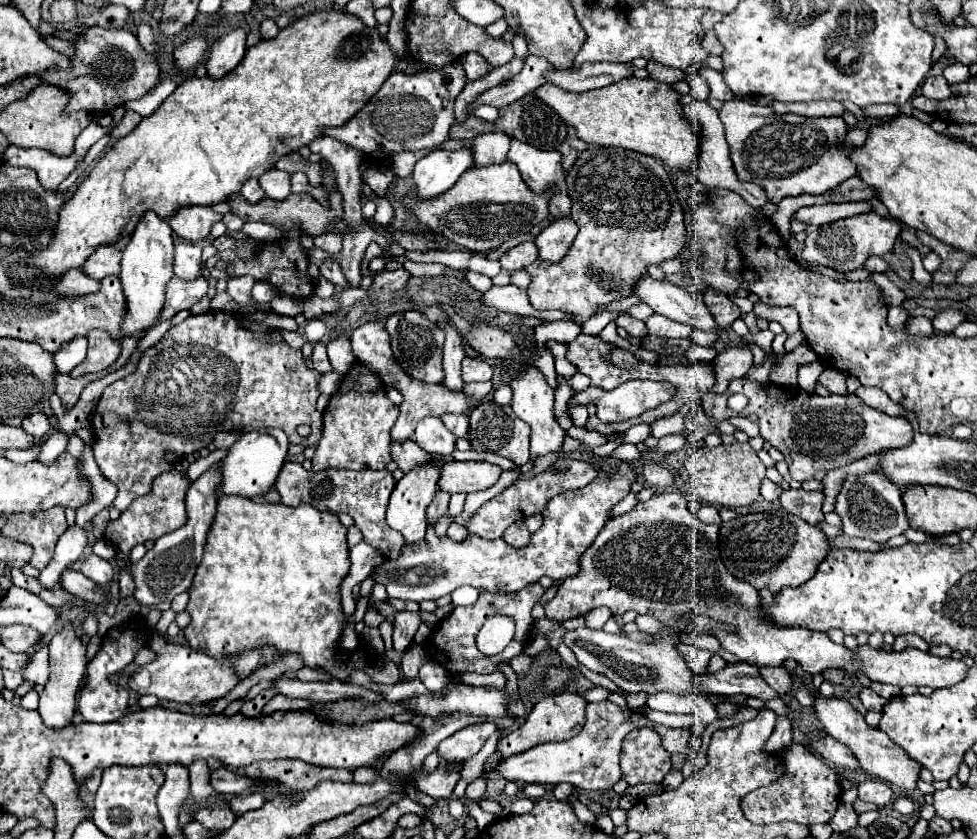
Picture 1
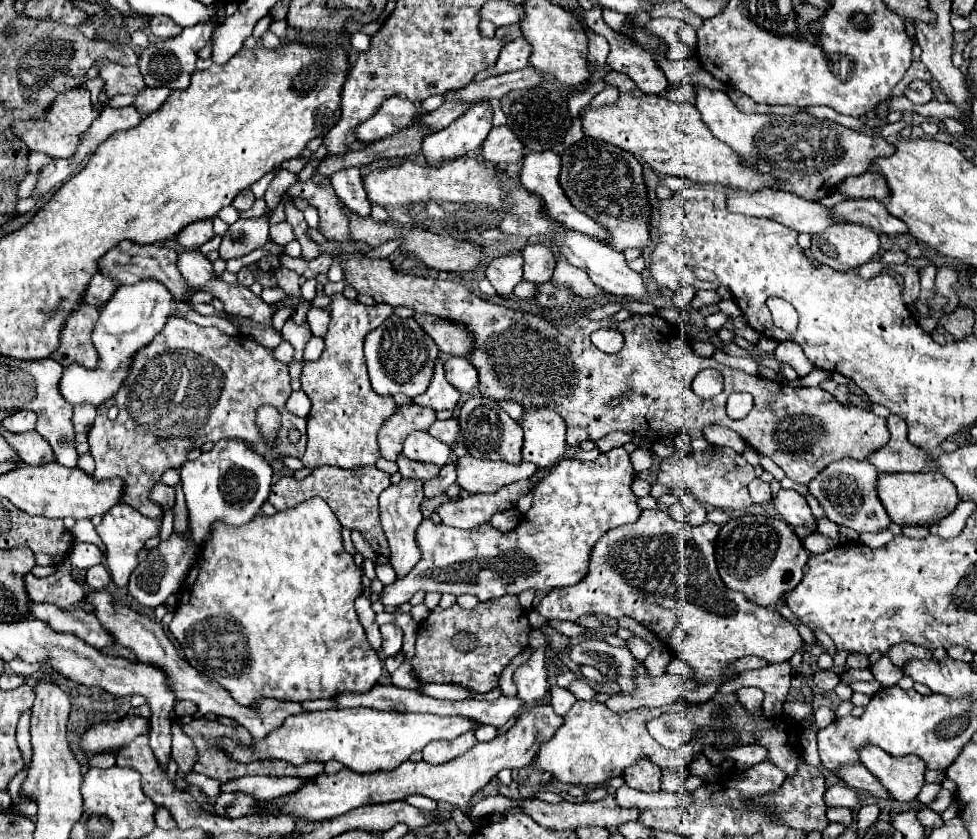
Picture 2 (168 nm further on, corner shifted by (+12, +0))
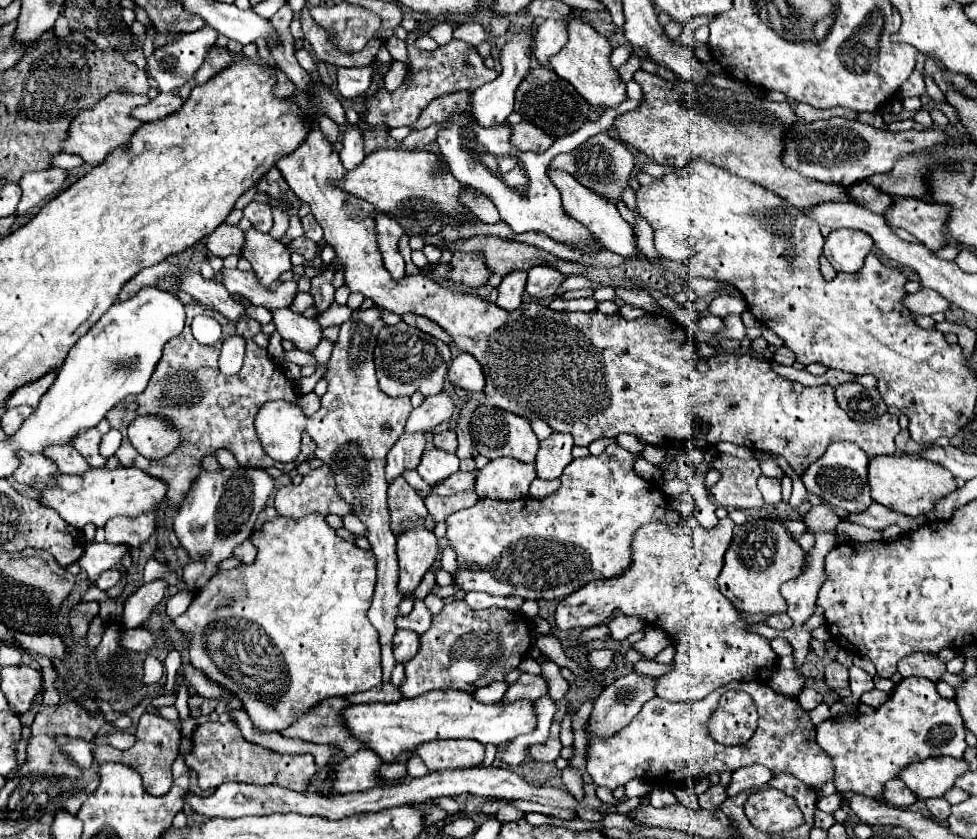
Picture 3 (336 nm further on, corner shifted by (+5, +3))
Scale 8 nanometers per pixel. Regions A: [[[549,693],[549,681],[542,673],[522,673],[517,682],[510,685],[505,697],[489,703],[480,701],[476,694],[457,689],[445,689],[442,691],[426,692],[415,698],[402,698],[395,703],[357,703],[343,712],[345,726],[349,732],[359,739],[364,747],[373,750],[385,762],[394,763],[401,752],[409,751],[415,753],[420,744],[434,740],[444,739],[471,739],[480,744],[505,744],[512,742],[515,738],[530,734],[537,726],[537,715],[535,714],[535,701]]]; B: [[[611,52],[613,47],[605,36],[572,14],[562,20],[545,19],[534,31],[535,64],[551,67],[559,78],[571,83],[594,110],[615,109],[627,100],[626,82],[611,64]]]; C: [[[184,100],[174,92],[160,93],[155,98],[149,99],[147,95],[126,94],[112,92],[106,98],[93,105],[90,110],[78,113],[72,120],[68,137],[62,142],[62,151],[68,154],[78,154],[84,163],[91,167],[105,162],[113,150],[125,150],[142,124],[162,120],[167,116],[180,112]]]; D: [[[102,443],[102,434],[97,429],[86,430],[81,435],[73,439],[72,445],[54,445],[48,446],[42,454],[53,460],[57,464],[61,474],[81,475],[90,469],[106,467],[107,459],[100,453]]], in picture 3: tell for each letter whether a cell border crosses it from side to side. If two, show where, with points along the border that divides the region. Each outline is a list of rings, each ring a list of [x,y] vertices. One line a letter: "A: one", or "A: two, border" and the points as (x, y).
A: two, border (502, 698), (507, 701), (522, 698), (534, 701)
B: two, border (566, 19), (567, 41), (548, 60), (548, 64)
C: two, border (150, 99), (147, 103), (138, 105), (131, 113), (143, 123)
D: two, border (72, 444), (82, 456), (90, 468)

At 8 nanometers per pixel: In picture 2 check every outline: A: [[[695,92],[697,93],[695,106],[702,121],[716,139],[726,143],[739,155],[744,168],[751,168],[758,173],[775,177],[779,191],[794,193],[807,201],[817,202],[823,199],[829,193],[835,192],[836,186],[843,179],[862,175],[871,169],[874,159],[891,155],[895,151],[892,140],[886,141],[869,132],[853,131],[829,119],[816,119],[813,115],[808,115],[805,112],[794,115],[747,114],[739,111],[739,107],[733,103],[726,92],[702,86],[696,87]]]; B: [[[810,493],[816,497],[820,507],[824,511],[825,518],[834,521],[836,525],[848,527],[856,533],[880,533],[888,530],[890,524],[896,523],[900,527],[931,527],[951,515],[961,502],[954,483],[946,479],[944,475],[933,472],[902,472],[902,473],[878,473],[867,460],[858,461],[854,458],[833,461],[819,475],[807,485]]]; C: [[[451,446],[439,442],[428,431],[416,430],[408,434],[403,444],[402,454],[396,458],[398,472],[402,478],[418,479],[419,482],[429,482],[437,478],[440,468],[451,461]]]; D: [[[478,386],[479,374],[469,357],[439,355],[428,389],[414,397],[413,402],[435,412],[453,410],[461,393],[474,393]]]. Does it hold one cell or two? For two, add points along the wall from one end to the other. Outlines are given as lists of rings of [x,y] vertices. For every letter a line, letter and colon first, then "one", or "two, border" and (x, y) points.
A: one
B: two, border (878, 473), (876, 484), (877, 496), (886, 514), (892, 521)
C: two, border (402, 454), (415, 461), (433, 462), (439, 468)
D: two, border (446, 357), (443, 362), (444, 376), (461, 392)

